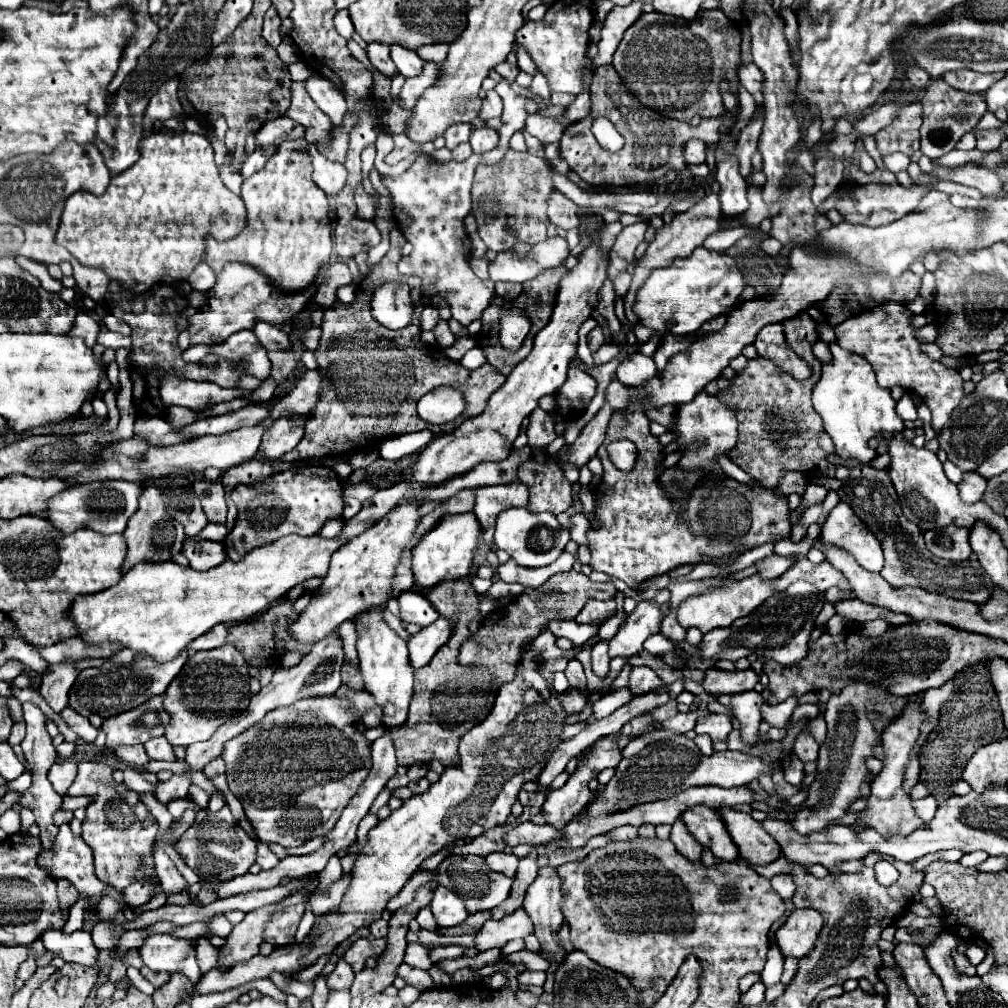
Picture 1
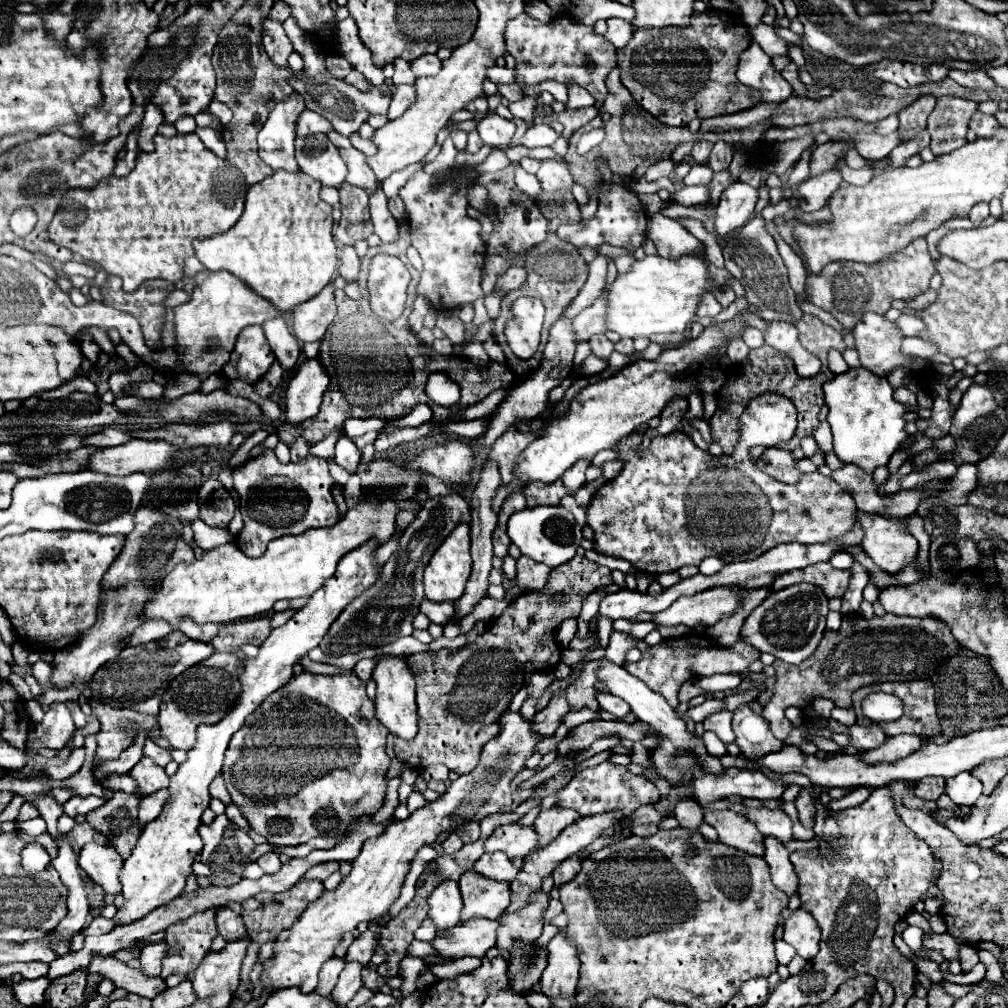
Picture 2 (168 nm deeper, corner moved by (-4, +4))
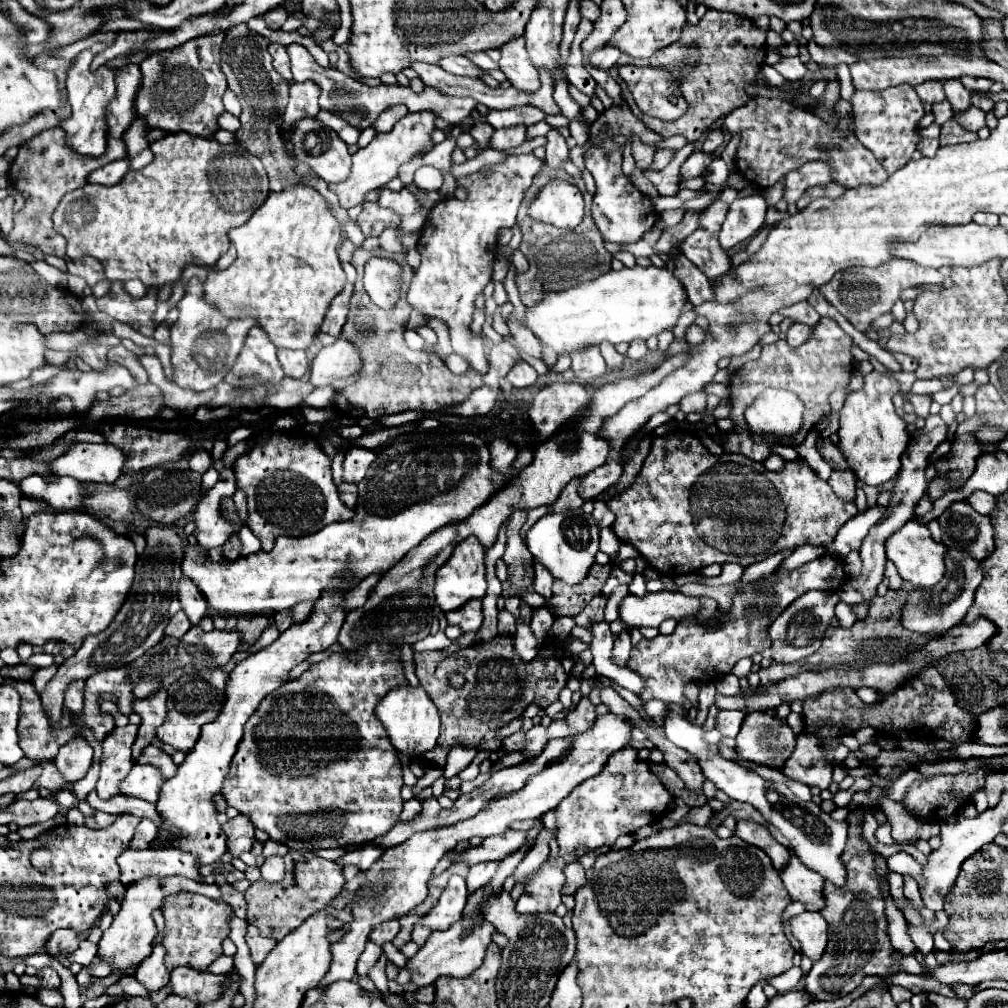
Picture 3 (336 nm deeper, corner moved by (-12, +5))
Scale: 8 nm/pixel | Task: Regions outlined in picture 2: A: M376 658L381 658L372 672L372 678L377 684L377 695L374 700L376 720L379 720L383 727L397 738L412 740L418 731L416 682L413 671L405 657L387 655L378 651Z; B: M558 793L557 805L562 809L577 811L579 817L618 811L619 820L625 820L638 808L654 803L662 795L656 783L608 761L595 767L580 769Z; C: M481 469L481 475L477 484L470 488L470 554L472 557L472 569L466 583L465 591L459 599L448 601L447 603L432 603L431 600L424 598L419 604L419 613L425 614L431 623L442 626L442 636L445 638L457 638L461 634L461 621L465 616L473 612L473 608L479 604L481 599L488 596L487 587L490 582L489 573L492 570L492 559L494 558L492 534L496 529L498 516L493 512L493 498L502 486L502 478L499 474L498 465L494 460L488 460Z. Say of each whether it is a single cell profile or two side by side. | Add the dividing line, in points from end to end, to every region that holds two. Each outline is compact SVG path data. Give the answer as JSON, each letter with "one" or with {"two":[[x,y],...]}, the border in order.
{"A":"one","B":"one","C":{"two":[[454,601],[454,614],[442,627]]}}

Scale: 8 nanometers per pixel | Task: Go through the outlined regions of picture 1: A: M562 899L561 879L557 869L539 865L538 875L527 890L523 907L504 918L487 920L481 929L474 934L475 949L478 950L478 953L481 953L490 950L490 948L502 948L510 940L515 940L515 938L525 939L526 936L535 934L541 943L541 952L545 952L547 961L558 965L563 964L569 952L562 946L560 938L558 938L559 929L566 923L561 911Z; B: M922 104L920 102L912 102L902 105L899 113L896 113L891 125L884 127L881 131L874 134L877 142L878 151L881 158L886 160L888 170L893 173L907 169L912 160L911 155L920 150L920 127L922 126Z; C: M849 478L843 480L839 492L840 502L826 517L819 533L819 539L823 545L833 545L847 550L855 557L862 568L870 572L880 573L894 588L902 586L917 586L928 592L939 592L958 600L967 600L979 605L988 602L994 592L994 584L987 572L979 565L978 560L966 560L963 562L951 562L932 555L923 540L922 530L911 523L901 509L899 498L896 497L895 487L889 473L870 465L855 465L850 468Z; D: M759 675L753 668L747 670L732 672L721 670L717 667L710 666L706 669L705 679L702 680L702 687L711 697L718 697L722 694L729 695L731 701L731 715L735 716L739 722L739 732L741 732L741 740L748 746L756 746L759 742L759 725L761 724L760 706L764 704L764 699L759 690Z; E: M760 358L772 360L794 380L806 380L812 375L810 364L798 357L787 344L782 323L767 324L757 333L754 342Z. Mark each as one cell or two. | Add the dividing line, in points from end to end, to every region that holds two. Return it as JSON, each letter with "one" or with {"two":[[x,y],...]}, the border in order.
{"A":{"two":[[523,907],[530,917],[534,933]]},"B":{"two":[[881,155],[901,152],[910,156]]},"C":{"two":[[840,502],[843,501],[852,510],[882,547],[884,561],[880,572]]},"D":{"two":[[758,688],[748,688],[744,691],[733,693],[730,696]]},"E":"one"}

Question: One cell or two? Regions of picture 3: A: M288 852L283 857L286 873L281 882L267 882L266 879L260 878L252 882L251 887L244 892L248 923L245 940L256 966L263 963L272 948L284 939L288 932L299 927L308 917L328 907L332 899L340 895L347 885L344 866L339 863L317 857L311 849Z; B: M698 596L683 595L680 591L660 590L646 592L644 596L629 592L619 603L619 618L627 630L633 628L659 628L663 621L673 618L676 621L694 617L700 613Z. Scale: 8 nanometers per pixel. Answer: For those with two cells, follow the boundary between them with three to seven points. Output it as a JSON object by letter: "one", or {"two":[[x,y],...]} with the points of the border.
{"A":{"two":[[248,924],[252,924],[263,936],[271,936],[277,941]]},"B":"one"}

